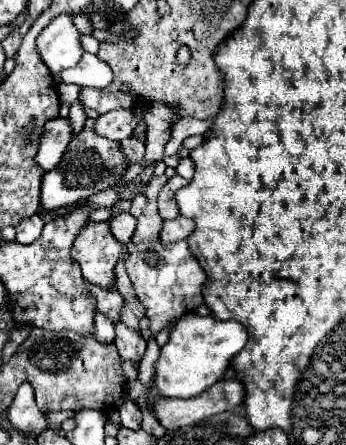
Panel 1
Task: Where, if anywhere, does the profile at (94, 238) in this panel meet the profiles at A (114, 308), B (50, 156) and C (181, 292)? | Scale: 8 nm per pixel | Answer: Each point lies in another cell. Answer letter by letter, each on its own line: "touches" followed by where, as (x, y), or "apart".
A: touches (102, 287)
B: apart
C: touches (127, 253)

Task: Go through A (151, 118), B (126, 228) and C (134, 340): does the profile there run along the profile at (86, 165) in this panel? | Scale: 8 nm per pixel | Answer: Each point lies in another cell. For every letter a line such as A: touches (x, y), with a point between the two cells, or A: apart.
A: touches (125, 172)
B: apart
C: apart

